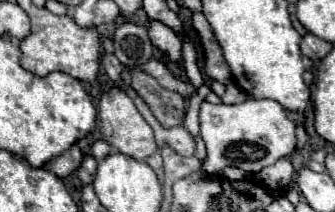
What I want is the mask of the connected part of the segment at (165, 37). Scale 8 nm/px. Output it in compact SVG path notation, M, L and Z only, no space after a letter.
M158 20L150 22L150 40L156 48L160 48L170 58L170 62L178 64L182 60L182 42L174 34L174 30L170 30L166 24Z

